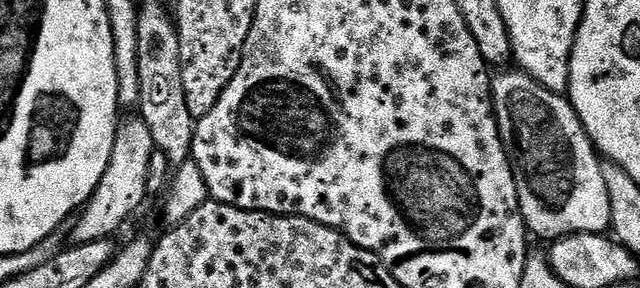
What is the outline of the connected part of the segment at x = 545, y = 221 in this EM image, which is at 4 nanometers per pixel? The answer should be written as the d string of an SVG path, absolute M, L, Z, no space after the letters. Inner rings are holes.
M512 68L493 77L492 108L500 139L508 159L512 161L512 175L516 181L518 204L525 227L547 240L564 238L568 234L604 234L612 221L610 192L606 192L606 180L602 176L602 158L567 97L542 88L528 74Z

